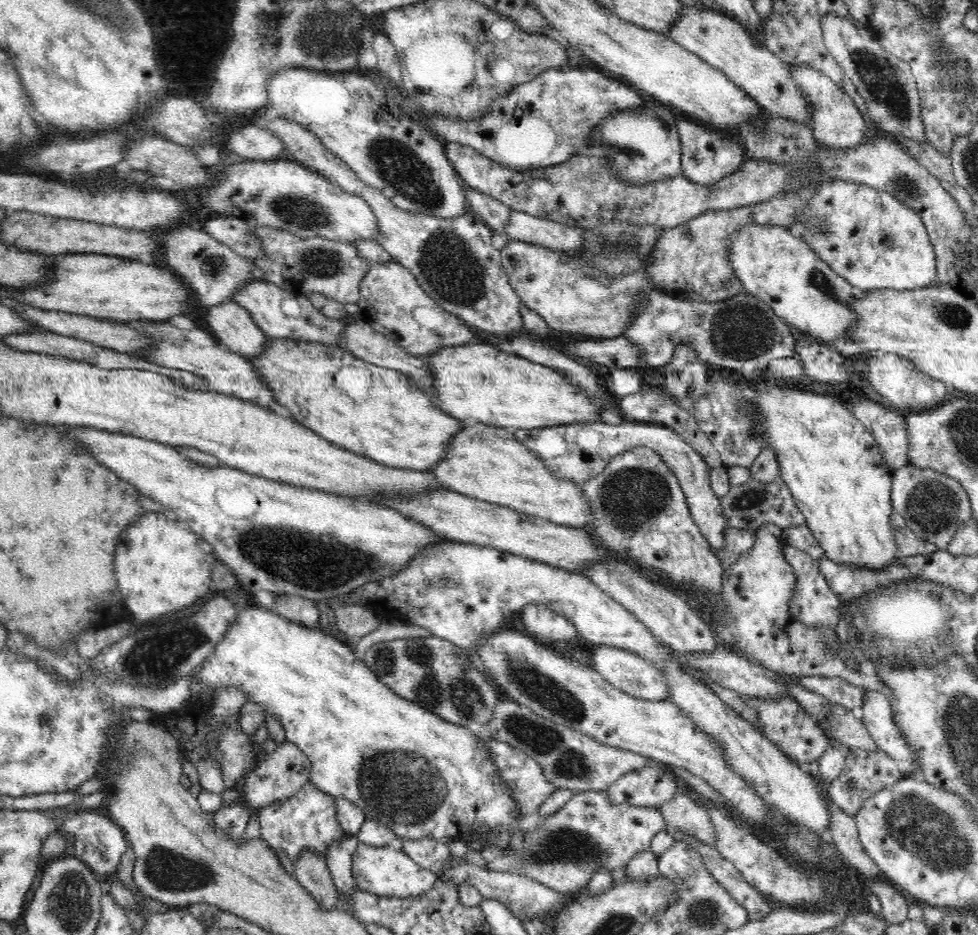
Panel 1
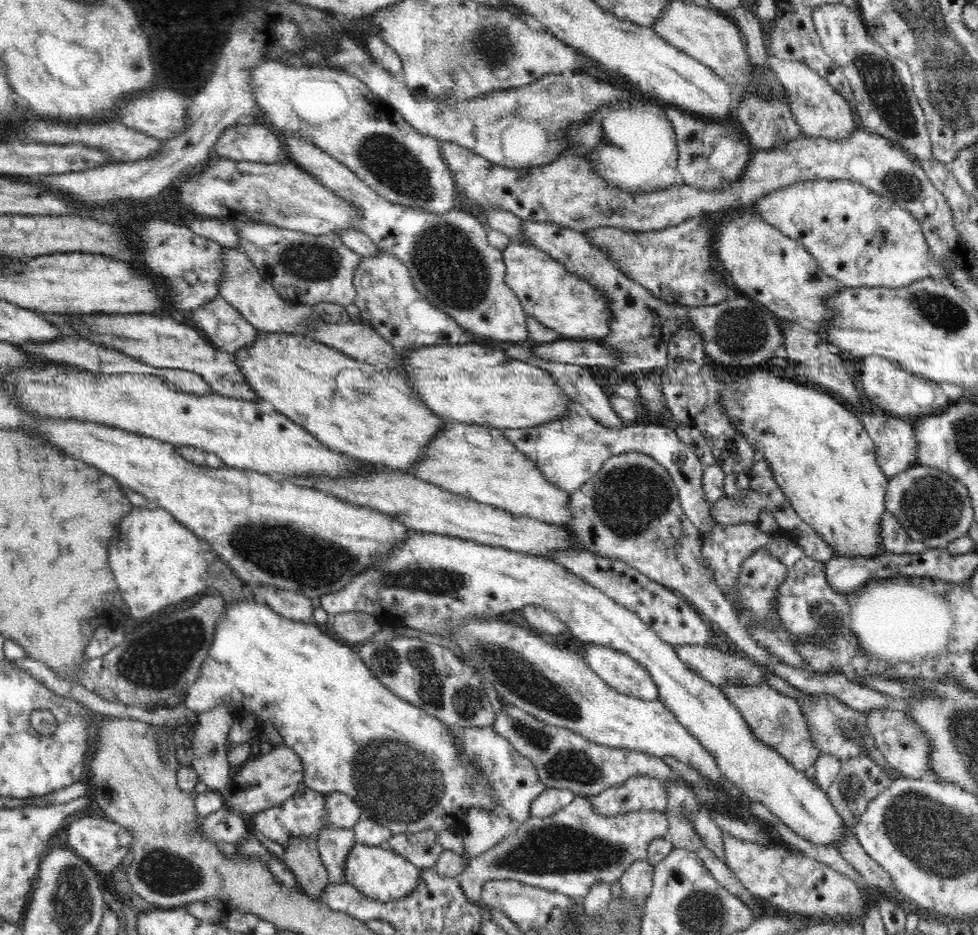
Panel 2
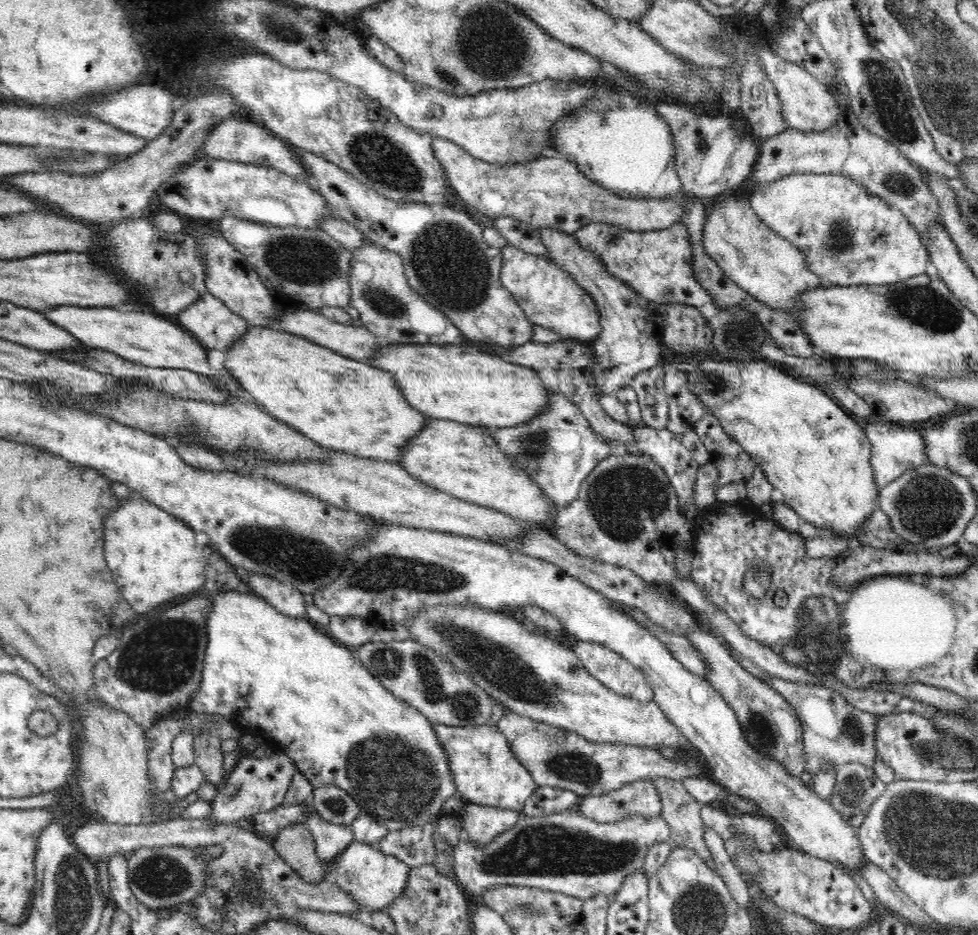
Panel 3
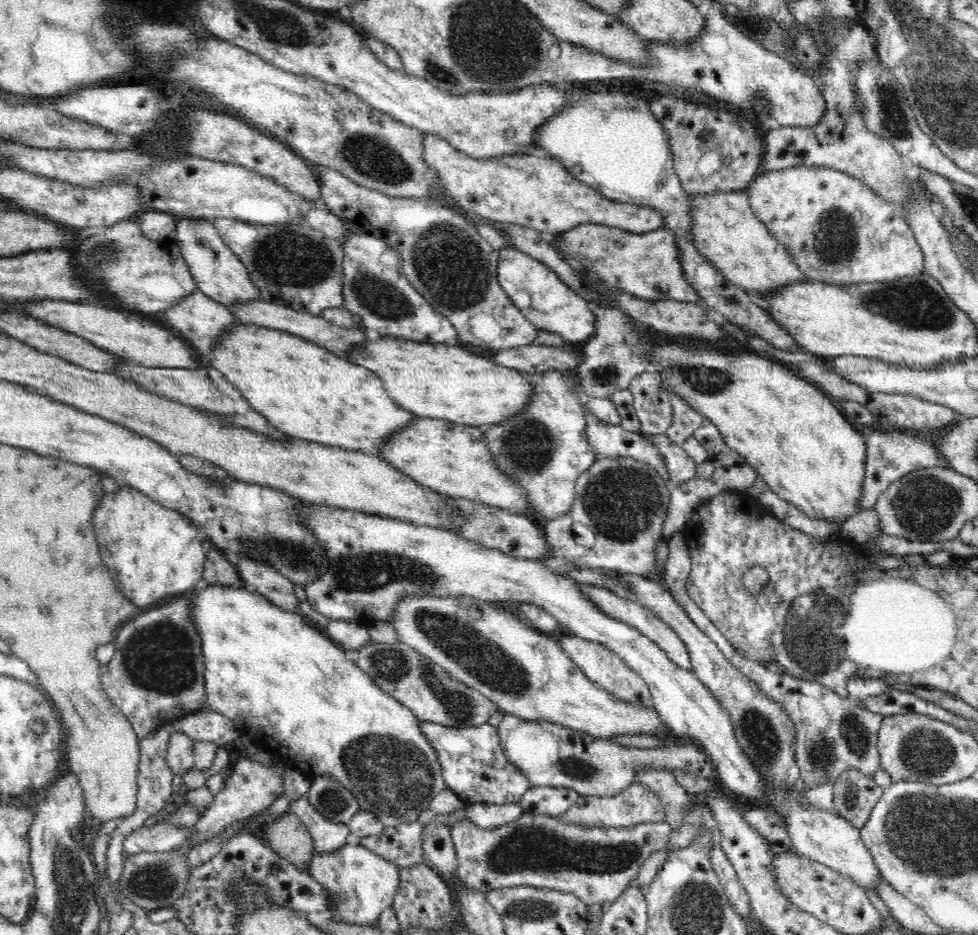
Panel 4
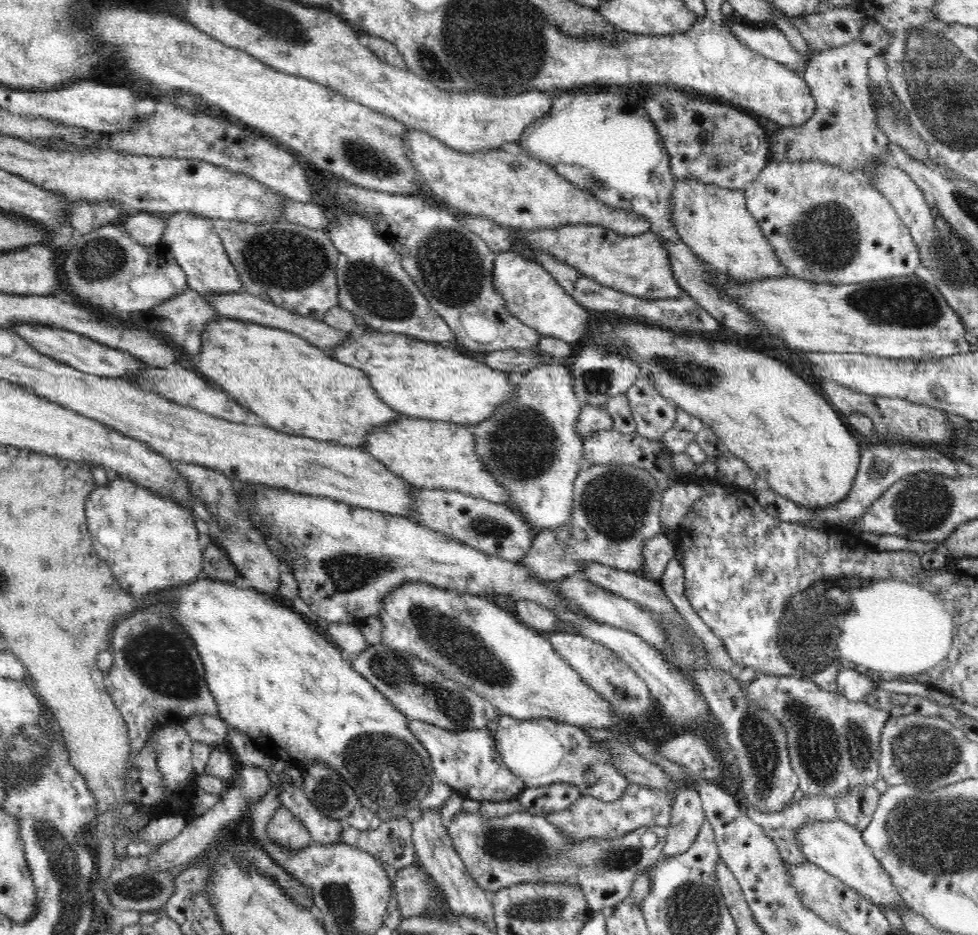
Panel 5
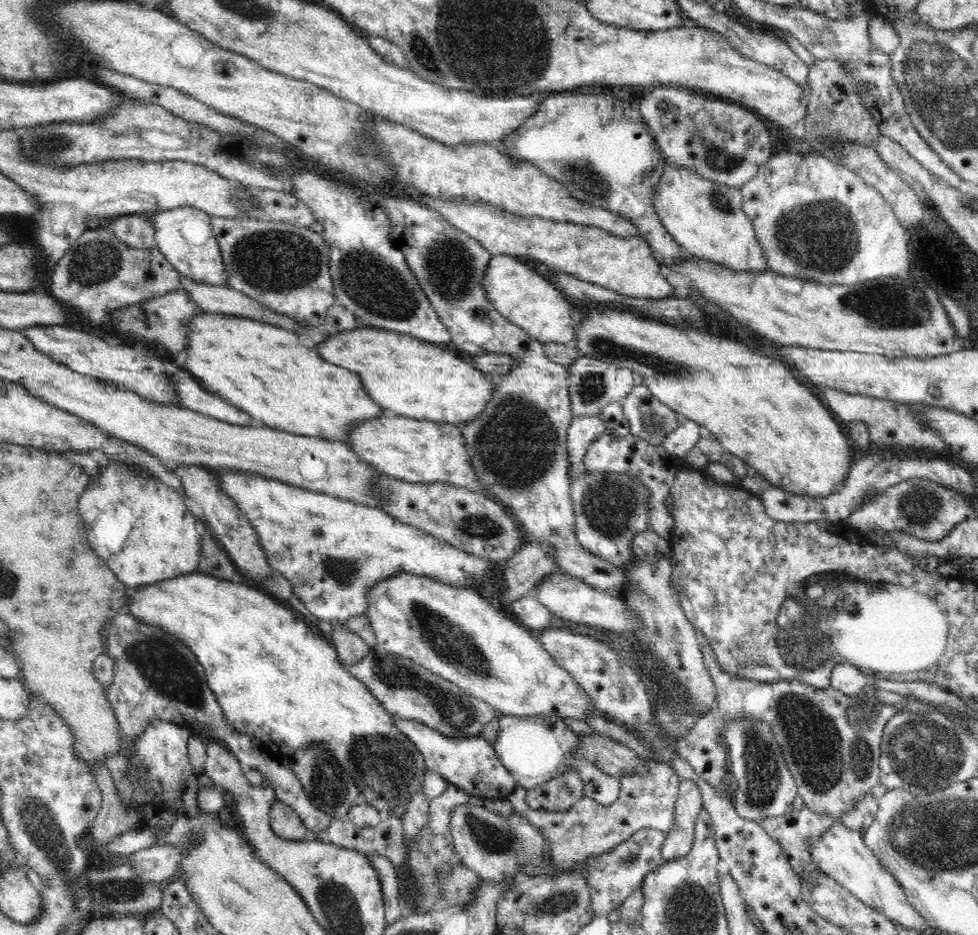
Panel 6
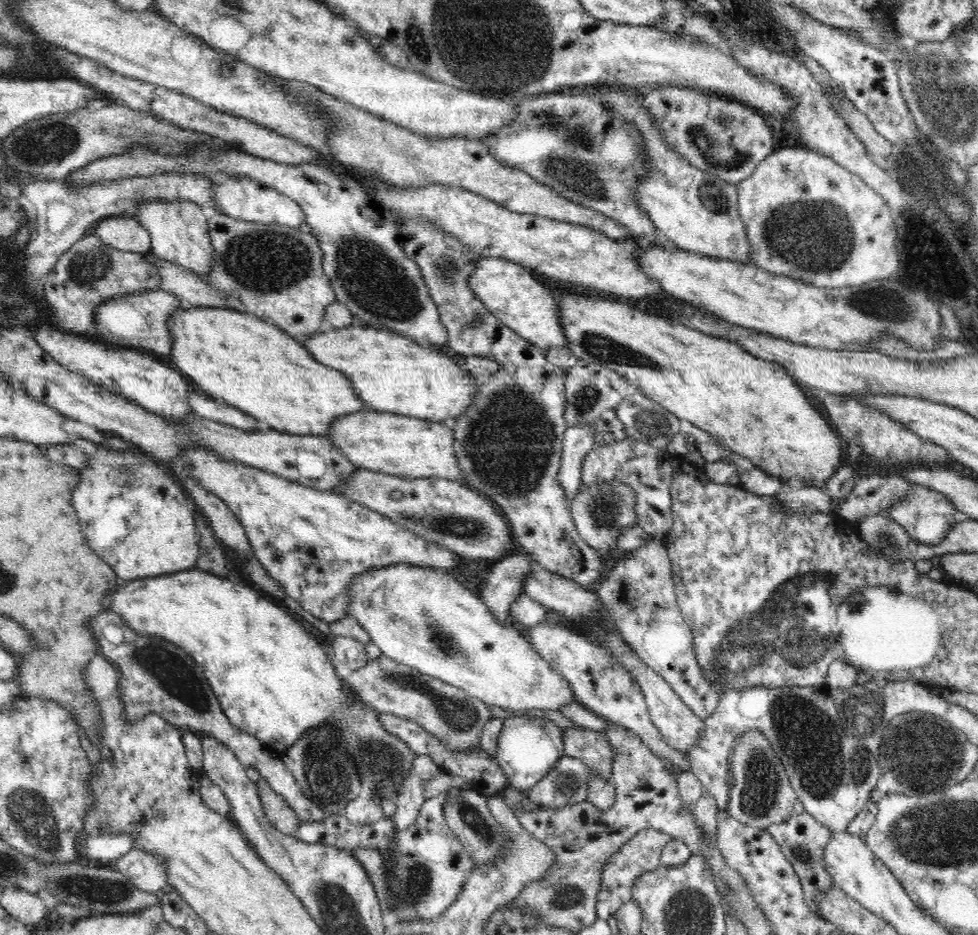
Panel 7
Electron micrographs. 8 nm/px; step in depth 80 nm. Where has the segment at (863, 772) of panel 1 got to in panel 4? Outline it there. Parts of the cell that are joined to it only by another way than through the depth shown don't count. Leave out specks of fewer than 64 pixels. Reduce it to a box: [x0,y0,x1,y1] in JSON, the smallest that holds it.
[831,770,883,829]

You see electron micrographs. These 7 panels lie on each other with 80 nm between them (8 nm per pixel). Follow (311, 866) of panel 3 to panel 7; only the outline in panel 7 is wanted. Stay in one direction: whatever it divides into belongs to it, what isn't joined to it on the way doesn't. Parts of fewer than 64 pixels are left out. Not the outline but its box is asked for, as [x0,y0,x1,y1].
[256,778,300,835]

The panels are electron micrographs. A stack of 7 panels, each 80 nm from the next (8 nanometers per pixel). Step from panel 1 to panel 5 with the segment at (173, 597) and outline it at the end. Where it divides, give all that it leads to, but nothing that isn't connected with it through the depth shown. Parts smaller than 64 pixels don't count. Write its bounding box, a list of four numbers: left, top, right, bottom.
[85,477,204,596]

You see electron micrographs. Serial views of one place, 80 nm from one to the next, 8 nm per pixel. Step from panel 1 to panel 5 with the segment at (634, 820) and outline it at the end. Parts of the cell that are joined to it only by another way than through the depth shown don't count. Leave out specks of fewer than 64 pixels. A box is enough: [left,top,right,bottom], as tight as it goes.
[448,810,668,912]

